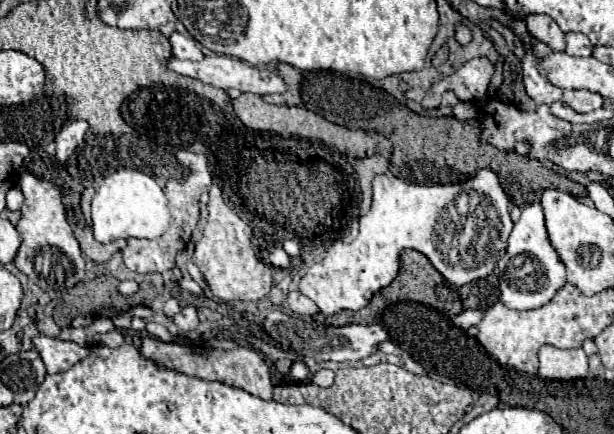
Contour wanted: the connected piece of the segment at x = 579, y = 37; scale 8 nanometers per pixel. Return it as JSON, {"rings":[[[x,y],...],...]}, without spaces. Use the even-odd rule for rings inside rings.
{"rings":[[[568,33],[566,35],[566,53],[574,57],[590,57],[594,51],[594,45],[590,39],[582,33]]]}

